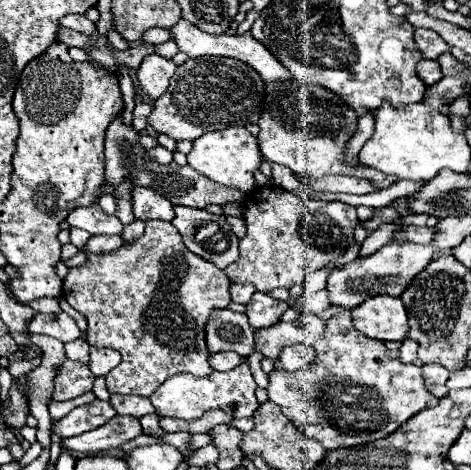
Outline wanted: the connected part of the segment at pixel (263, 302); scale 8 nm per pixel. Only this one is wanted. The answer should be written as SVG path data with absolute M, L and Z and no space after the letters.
M254 292L252 300L246 306L246 316L252 328L268 328L280 320L280 316L290 308L286 302L276 300L270 294Z

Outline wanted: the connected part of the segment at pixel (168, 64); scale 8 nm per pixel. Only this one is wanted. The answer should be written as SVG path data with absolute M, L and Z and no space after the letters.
M150 54L142 60L140 68L138 68L138 82L142 86L142 90L152 98L160 98L166 88L168 88L168 82L172 78L176 70L176 64L160 54Z

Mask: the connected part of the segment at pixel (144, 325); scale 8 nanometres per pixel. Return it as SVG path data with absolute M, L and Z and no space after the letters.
M148 220L144 234L132 244L122 246L110 256L88 256L88 262L80 268L70 268L64 278L64 298L68 304L86 316L88 342L92 346L108 346L122 352L122 362L108 372L106 386L112 394L136 394L152 396L170 376L188 372L192 376L212 374L210 352L206 346L206 322L218 308L230 304L230 280L216 264L192 254L176 228L170 222Z

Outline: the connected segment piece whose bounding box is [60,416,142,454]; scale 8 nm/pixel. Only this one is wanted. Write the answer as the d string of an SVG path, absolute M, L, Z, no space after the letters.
M114 416L104 426L98 426L94 430L88 430L84 434L62 438L62 448L70 450L74 454L98 454L108 452L112 448L120 448L124 442L130 442L132 438L140 436L142 428L140 422L132 416Z

